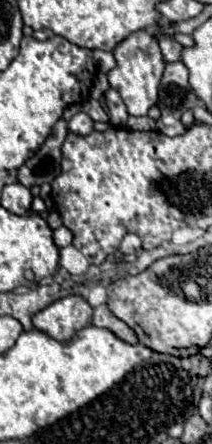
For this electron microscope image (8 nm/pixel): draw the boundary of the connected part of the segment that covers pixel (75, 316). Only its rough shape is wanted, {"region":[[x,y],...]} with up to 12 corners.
{"region":[[67,296],[33,314],[33,326],[59,342],[91,322],[93,308]]}

